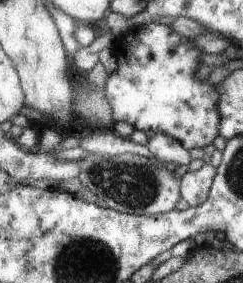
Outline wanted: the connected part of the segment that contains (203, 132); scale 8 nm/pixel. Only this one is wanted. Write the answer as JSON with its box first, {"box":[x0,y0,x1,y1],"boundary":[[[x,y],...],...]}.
{"box":[105,22,222,151],"boundary":[[[152,22],[141,28],[130,26],[125,34],[122,34],[113,40],[110,49],[116,56],[118,65],[116,71],[108,78],[105,87],[105,94],[113,109],[114,122],[126,121],[135,129],[144,131],[148,138],[154,137],[158,134],[169,135],[176,141],[179,141],[188,151],[190,151],[190,149],[196,149],[196,147],[204,149],[205,147],[208,147],[208,145],[212,145],[212,143],[214,143],[214,139],[216,139],[218,135],[221,135],[222,116],[217,102],[221,99],[222,92],[216,84],[210,85],[210,83],[207,83],[206,80],[204,81],[202,79],[198,79],[198,75],[196,75],[196,73],[198,73],[198,68],[200,67],[200,59],[202,59],[203,51],[197,46],[197,43],[192,38],[178,33],[170,24],[165,25],[158,22]]]}

